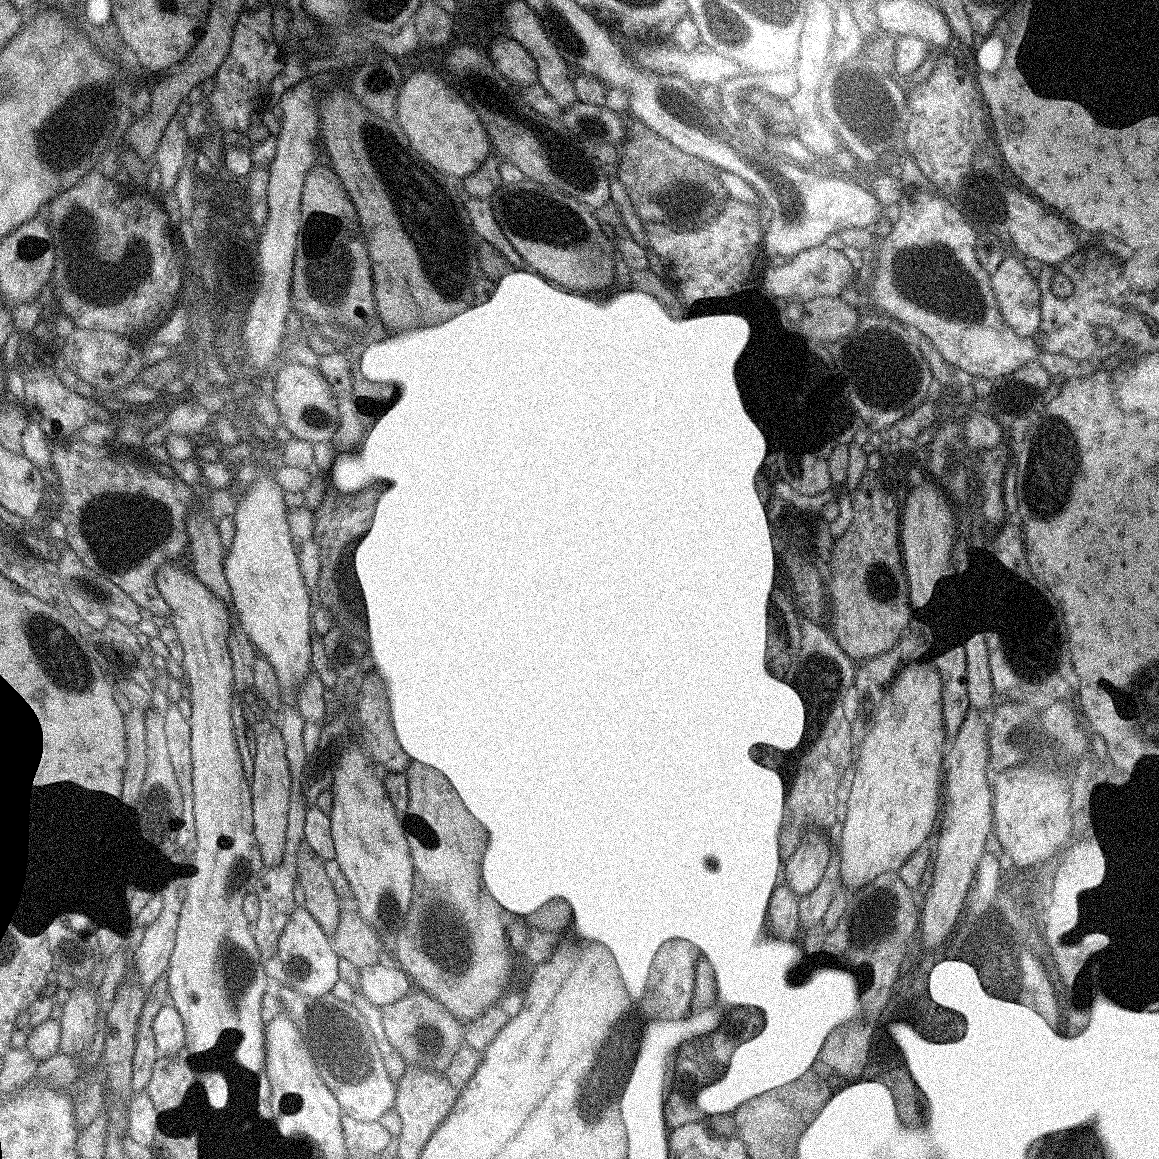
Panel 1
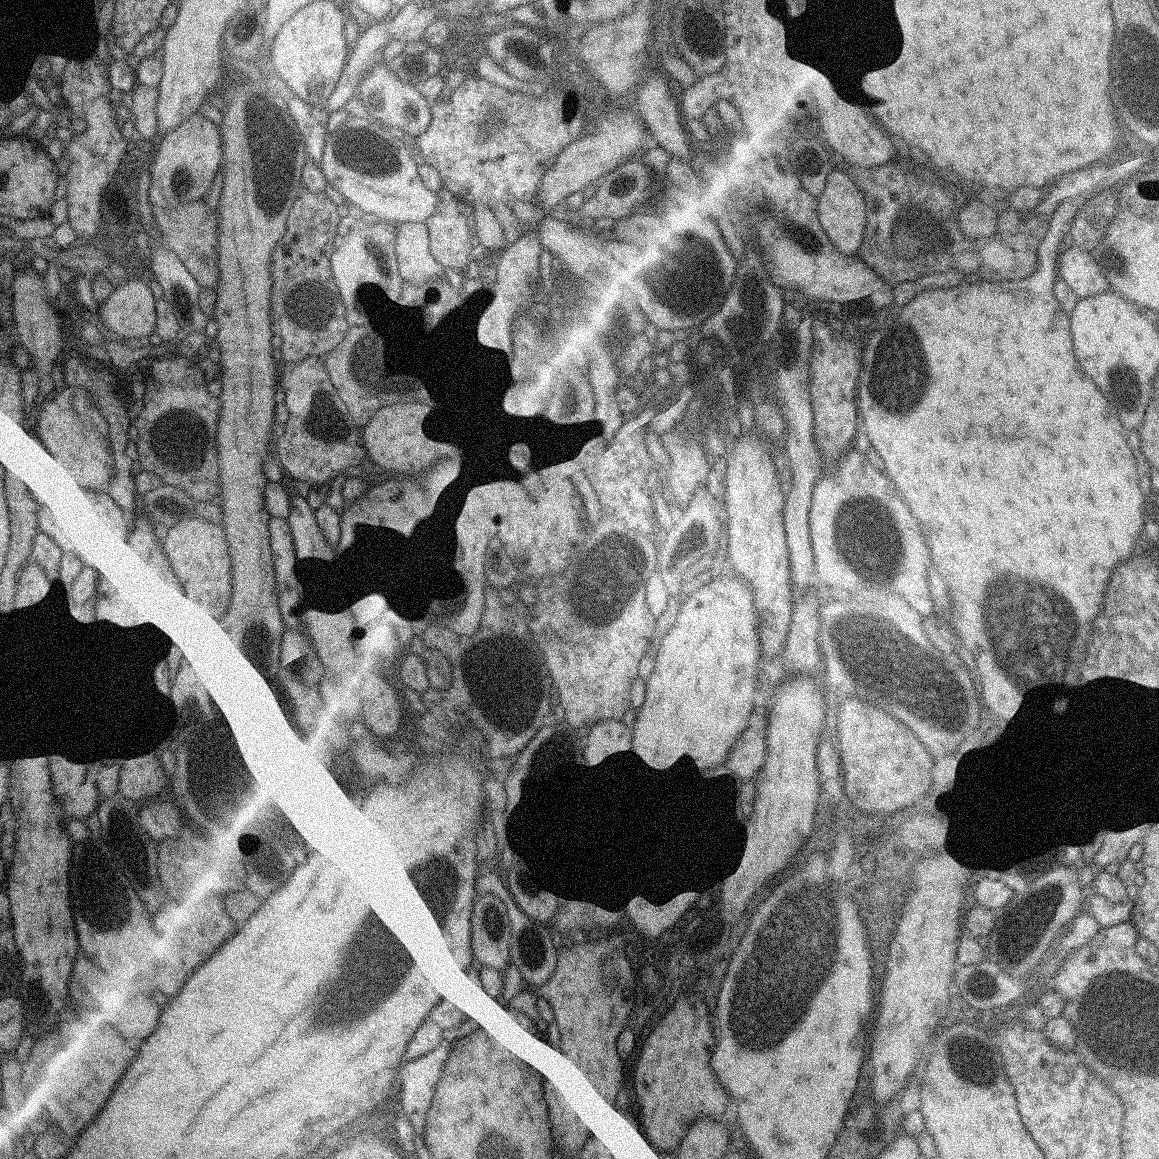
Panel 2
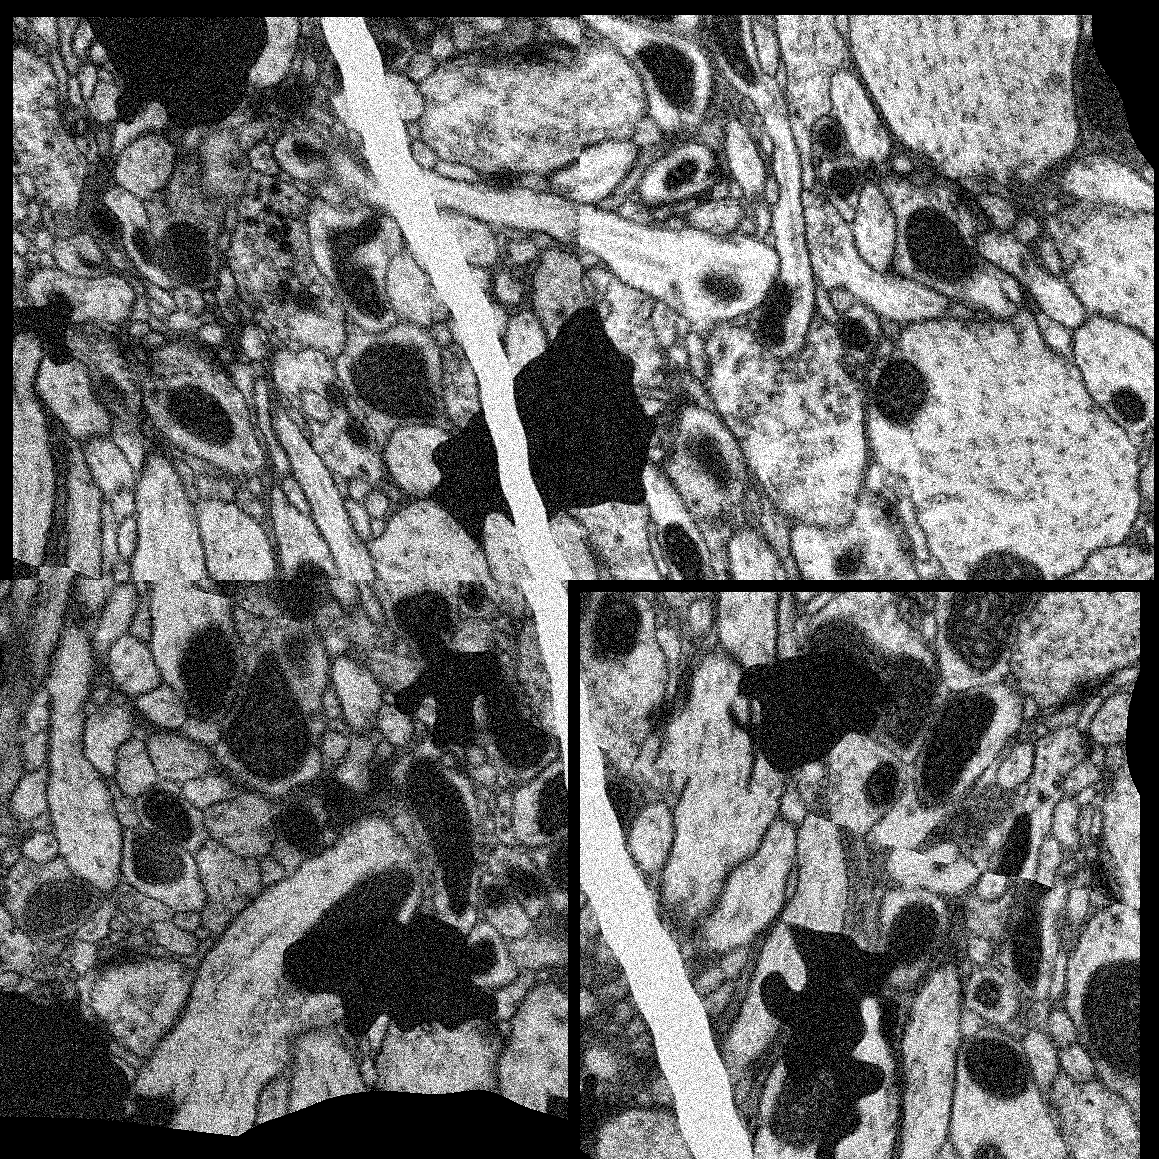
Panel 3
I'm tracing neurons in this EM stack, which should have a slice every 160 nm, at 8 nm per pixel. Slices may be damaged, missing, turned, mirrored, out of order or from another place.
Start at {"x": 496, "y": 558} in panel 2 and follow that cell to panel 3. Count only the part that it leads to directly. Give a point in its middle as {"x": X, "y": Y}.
{"x": 475, "y": 604}

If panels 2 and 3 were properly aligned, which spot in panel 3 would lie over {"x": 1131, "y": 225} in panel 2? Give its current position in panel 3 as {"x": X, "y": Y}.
{"x": 1107, "y": 264}

